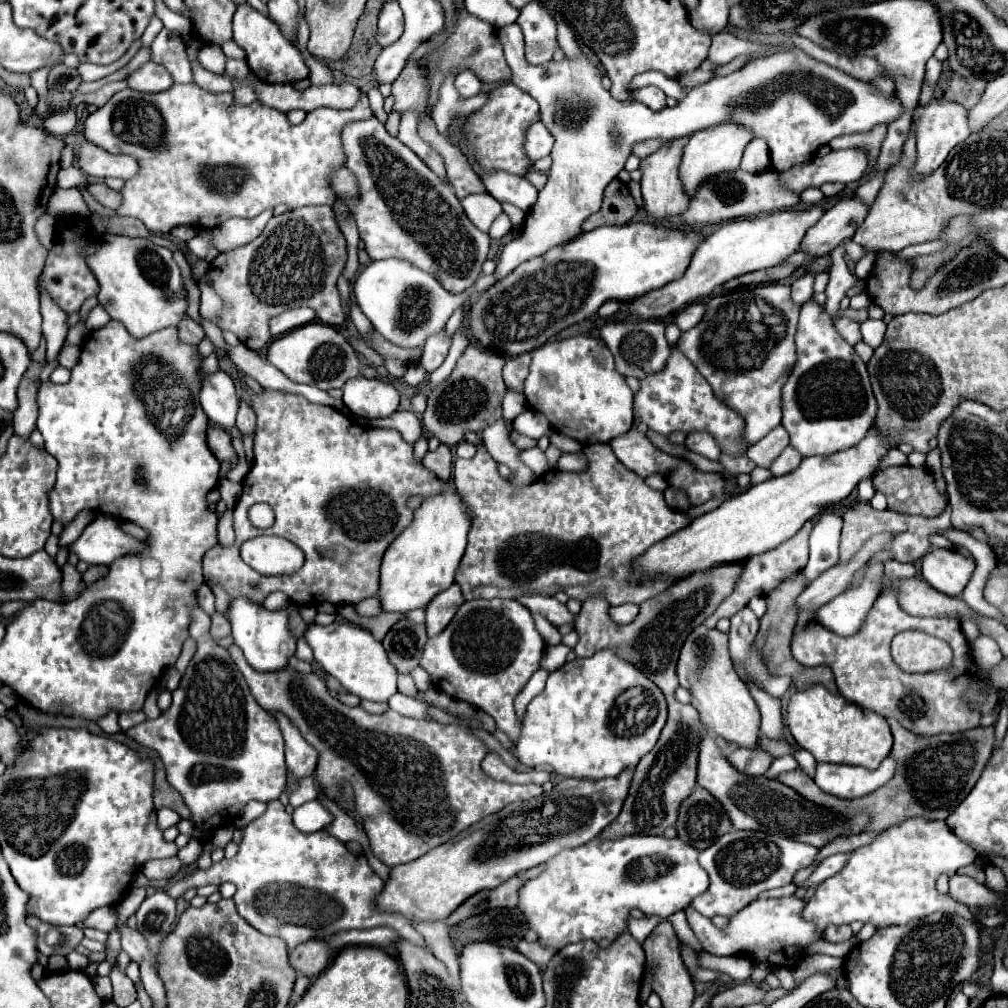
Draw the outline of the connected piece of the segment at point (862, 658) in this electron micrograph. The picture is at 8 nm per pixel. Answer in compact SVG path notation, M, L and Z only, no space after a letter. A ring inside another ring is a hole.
M879 596L865 618L861 632L853 636L839 636L819 624L807 624L797 630L797 638L793 636L791 652L803 666L829 666L843 698L863 710L897 718L897 722L905 728L943 728L943 732L951 730L949 718L955 718L955 732L963 732L977 728L981 718L981 714L969 710L961 700L961 694L969 688L975 674L973 660L965 660L965 644L967 638L961 630L959 618L915 618L903 612L893 596ZM903 630L921 630L945 640L955 654L953 668L929 674L901 672L891 660L889 644L891 638Z

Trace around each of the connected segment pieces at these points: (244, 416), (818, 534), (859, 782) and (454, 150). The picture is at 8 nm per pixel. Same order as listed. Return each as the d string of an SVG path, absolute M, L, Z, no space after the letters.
M241 400L241 404L239 404L239 412L237 412L237 428L241 430L243 436L255 432L255 412L253 412L253 408L251 408L245 400Z
M825 512L815 522L809 536L809 562L803 568L805 584L837 564L839 558L839 536L841 536L841 516Z
M889 754L881 762L881 766L873 772L859 768L859 766L817 764L813 780L817 782L817 786L823 792L833 794L837 798L853 800L853 798L861 798L861 796L881 788L883 784L887 784L893 778L895 770L897 770L897 760L893 758L893 754Z
M429 118L423 120L423 124L421 124L421 138L425 138L443 156L449 184L453 186L453 190L455 190L459 200L463 200L469 194L483 194L485 192L477 172L471 168L471 164L465 158L465 154L461 152L461 148L455 146L453 142L449 142L449 138L441 136L435 130L433 120L429 120Z

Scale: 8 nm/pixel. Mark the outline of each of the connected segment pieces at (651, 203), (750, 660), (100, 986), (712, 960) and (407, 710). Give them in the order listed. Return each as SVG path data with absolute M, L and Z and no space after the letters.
M671 140L665 144L665 148L659 148L655 154L647 156L641 160L641 192L643 192L643 210L647 212L649 218L653 220L667 220L669 216L677 216L681 212L687 210L689 198L685 196L685 192L681 192L681 182L677 176L677 164L681 160L681 148L687 142L685 140Z
M743 608L741 612L731 616L731 630L729 630L731 658L739 660L745 666L753 684L757 684L761 690L769 692L771 696L781 698L789 690L791 678L789 676L773 678L771 674L767 674L763 658L757 656L757 652L753 648L757 628L759 628L759 618L751 612L751 608Z
M97 976L97 978L95 978L95 990L97 990L97 994L99 994L105 1002L111 1000L111 980L109 980L109 978Z
M699 952L698 962L700 967L728 974L735 981L750 978L752 972L751 962L735 956L718 957L707 952Z
M395 694L391 700L389 700L389 708L403 714L403 716L409 716L409 718L425 718L427 720L427 706L419 704L417 700L409 698L409 696L403 696L403 694Z

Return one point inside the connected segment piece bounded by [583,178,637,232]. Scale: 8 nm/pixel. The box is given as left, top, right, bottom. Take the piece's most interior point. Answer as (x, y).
(618, 207)

